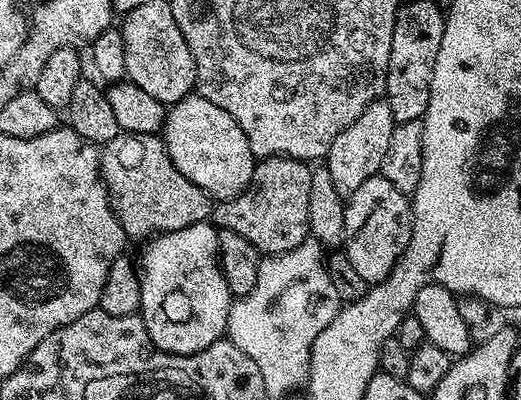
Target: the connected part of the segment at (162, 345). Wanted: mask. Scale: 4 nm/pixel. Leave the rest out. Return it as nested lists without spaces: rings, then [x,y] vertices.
[[[212,223],[187,226],[183,230],[160,233],[144,245],[145,257],[139,260],[141,274],[141,321],[147,326],[151,342],[159,350],[176,356],[190,356],[226,335],[229,327],[231,293],[217,255],[218,229]]]

